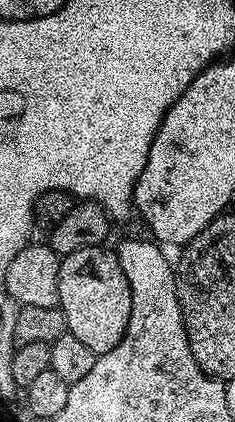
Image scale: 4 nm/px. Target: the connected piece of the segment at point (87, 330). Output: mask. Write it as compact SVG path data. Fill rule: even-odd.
M103 246L81 248L81 252L66 255L59 263L59 300L58 309L62 310L67 321L66 333L77 336L85 348L89 348L96 356L109 352L123 338L125 328L129 324L131 311L131 293L125 280L125 272L121 272L118 253L114 249L107 250Z

